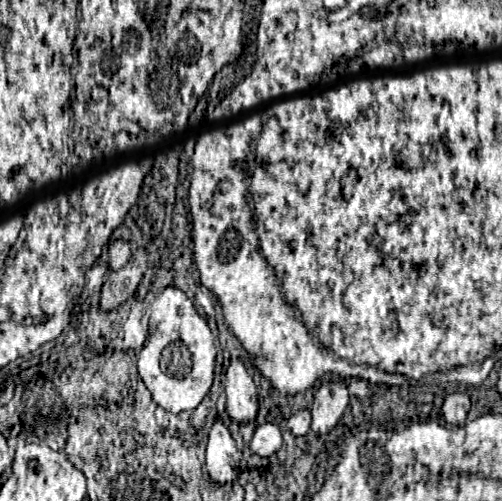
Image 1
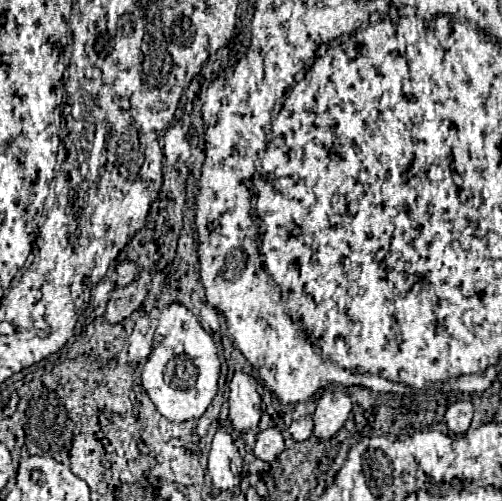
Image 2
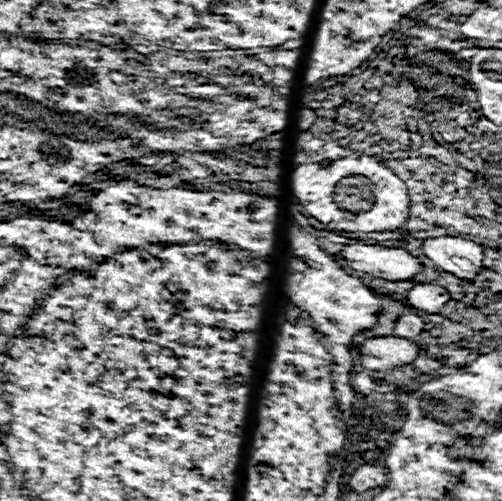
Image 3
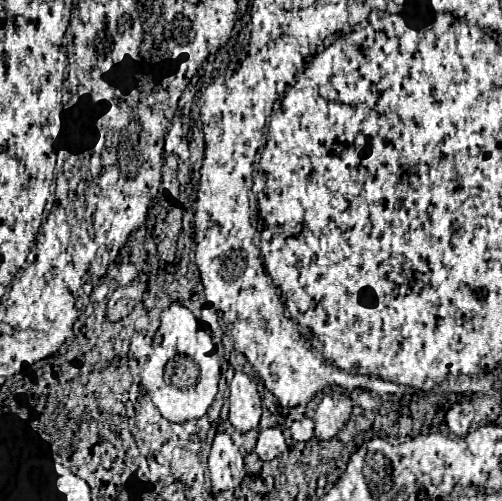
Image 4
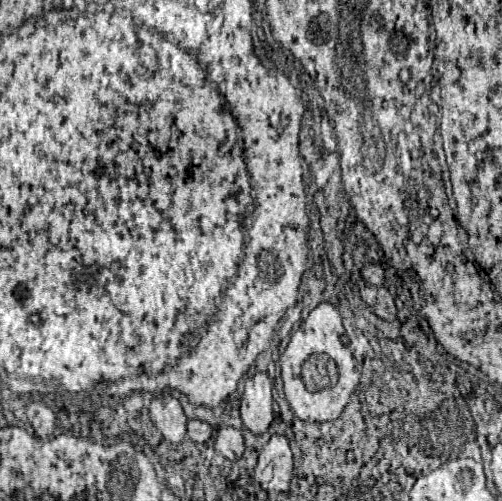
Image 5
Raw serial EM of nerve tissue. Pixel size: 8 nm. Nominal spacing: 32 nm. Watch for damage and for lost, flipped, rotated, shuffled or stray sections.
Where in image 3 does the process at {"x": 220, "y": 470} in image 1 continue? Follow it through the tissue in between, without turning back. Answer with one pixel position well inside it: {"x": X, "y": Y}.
{"x": 463, "y": 258}

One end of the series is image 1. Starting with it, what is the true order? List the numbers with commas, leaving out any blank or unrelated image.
1, 2, 4, 5, 3

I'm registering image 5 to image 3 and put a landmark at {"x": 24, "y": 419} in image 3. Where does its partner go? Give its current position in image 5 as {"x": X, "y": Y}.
{"x": 52, "y": 38}

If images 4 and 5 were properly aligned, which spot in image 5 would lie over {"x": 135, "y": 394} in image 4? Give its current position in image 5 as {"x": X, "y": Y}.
{"x": 366, "y": 394}

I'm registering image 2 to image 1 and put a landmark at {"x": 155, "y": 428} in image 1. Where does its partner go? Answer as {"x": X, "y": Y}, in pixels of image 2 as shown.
{"x": 158, "y": 438}

